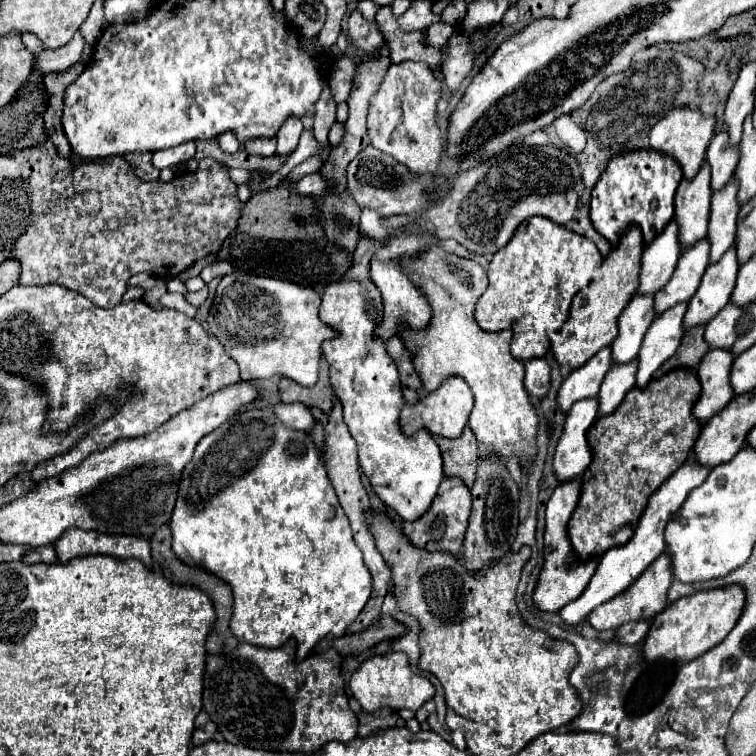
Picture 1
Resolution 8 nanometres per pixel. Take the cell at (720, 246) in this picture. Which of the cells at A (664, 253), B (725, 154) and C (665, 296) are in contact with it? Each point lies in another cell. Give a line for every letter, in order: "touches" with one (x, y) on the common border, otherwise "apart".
A: apart
B: touches (723, 188)
C: touches (708, 249)

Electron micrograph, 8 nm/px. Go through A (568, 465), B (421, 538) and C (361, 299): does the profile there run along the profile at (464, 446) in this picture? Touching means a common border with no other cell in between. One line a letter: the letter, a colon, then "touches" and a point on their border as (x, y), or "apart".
A: apart
B: touches (460, 480)
C: touches (440, 455)

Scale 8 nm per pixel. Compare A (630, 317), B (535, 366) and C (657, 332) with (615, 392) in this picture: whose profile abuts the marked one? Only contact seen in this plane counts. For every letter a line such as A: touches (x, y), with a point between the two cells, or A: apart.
A: touches (624, 363)
B: apart
C: touches (635, 372)

